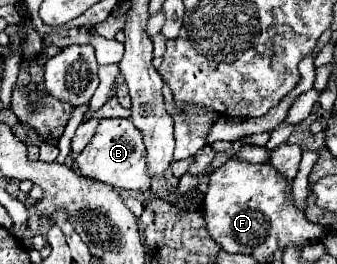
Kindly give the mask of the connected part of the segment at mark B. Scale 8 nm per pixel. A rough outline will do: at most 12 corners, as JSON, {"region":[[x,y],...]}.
{"region":[[101,119],[79,153],[83,177],[151,201],[141,131]]}

